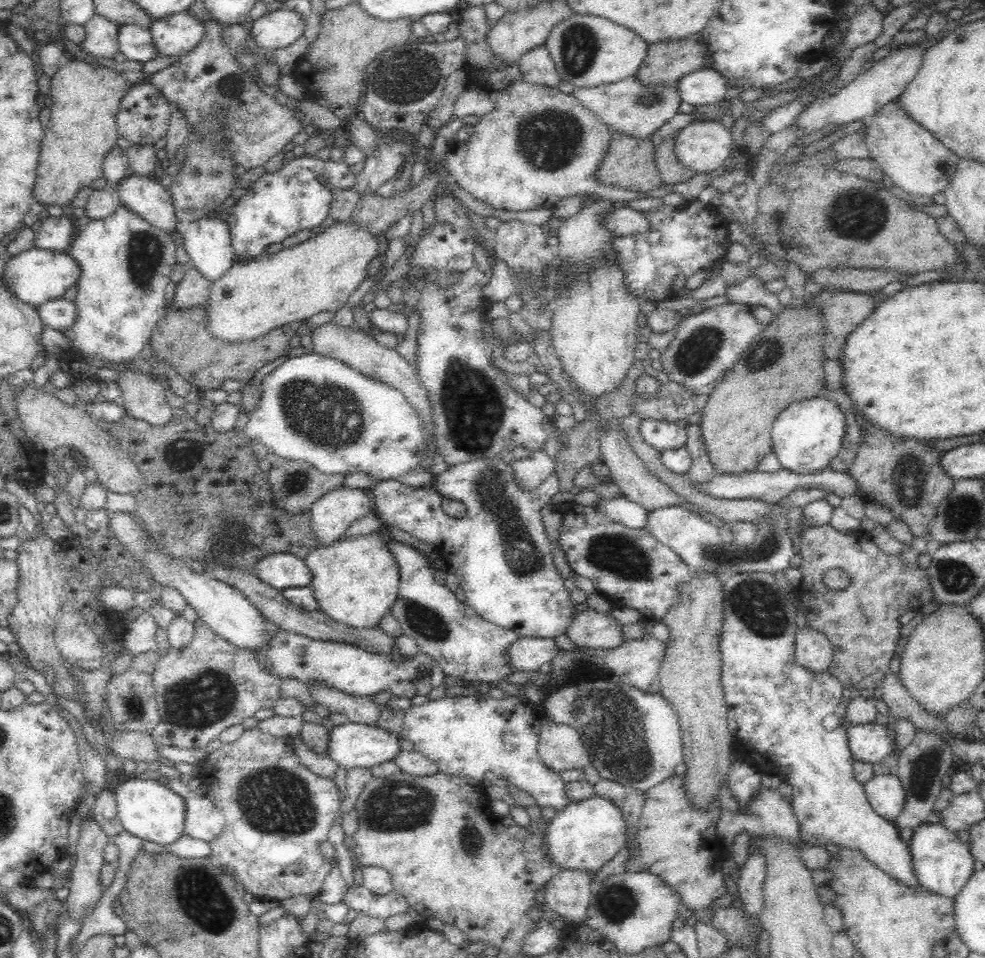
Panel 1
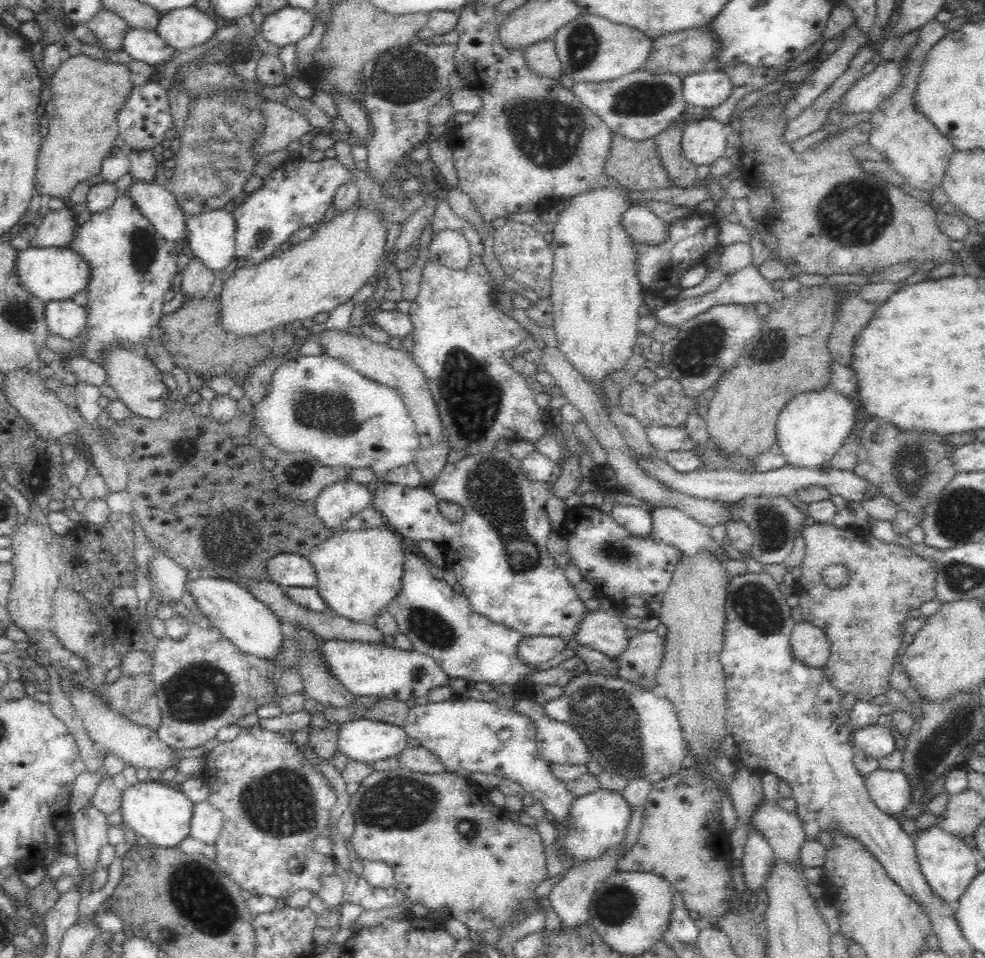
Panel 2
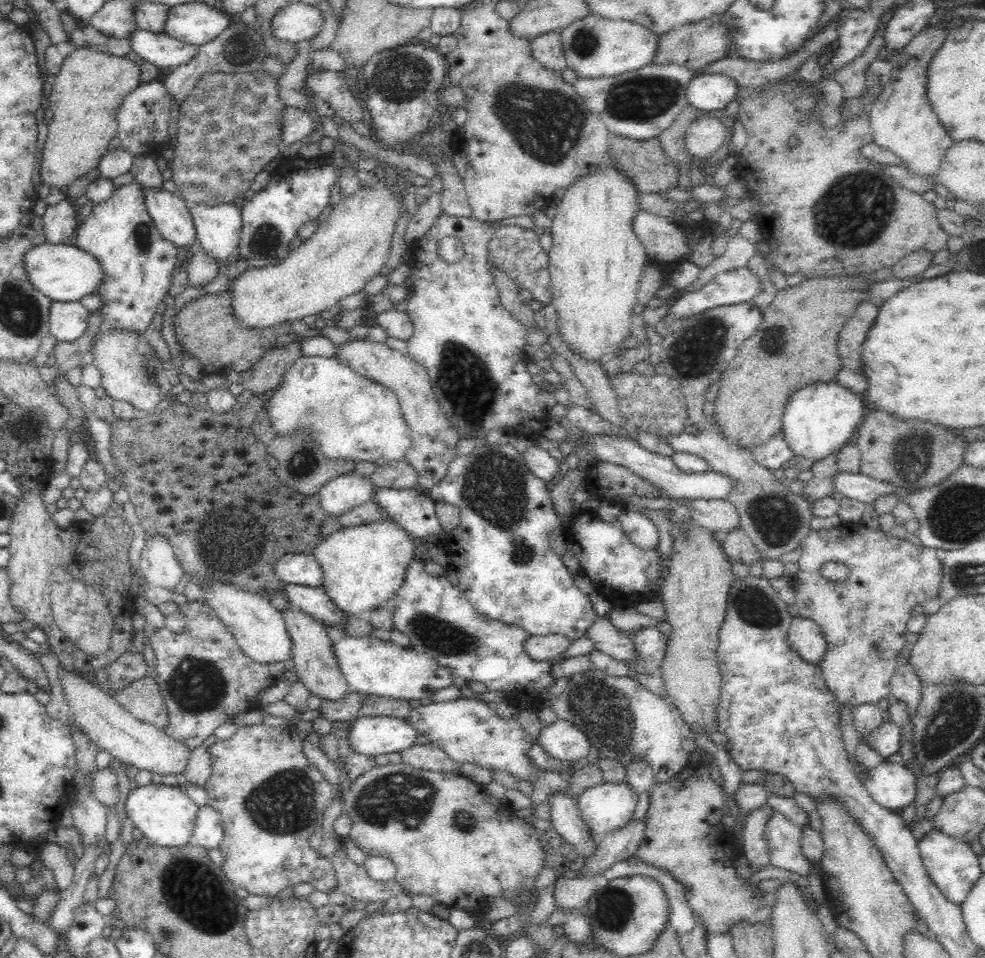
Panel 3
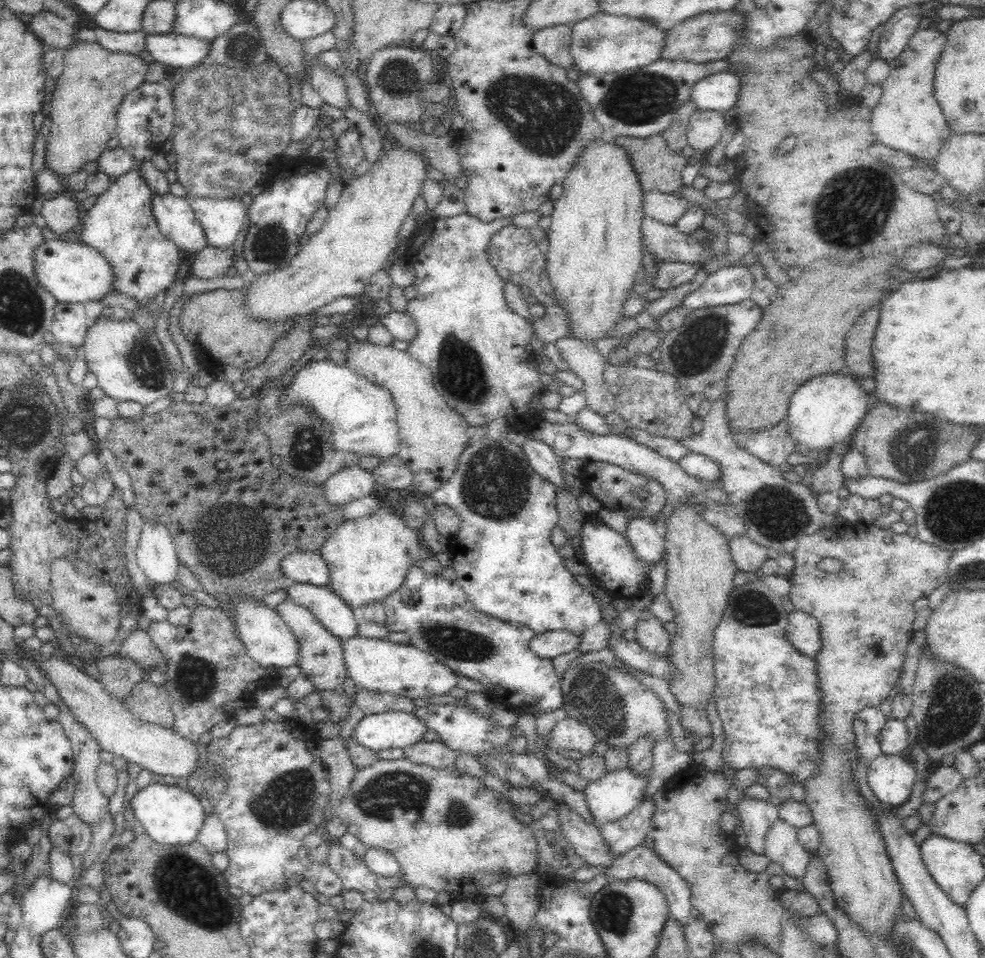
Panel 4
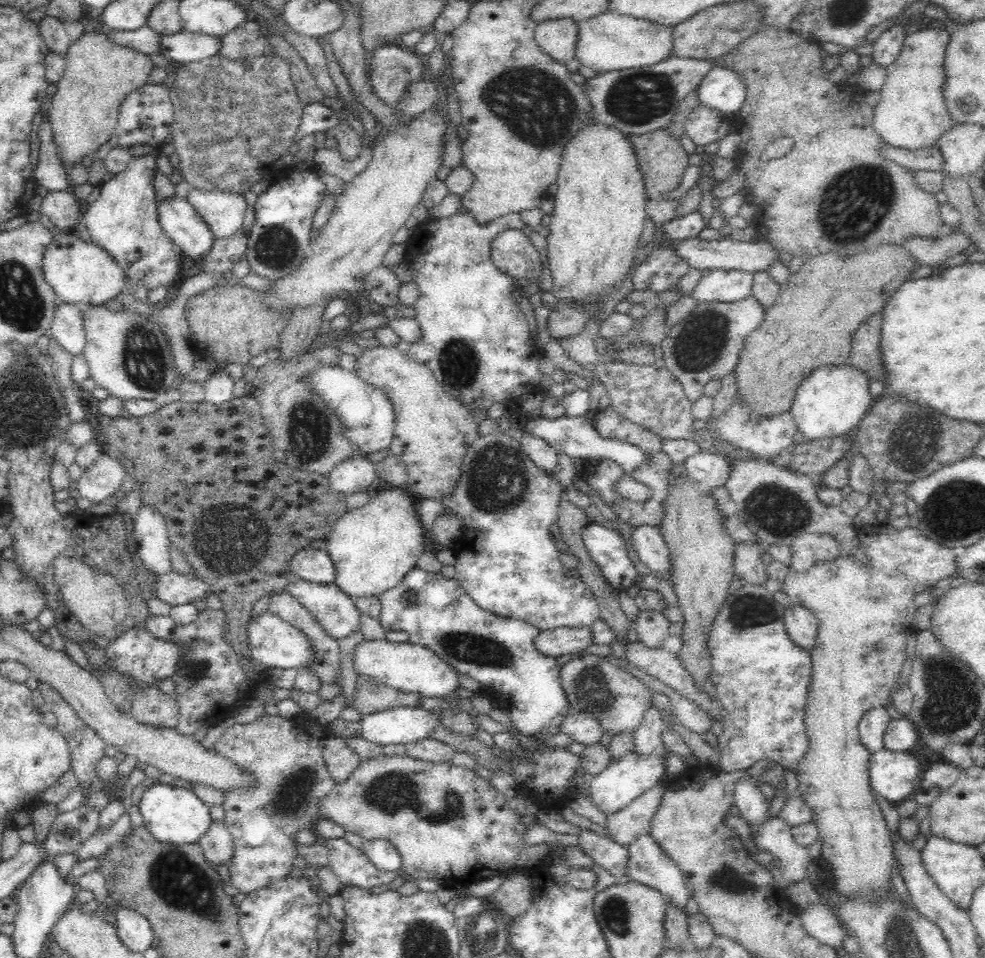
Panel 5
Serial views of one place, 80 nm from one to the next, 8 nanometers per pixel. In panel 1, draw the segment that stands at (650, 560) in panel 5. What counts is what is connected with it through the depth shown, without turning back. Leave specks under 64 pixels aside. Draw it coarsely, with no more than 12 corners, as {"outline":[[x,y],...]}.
{"outline":[[623,494],[594,506],[628,528],[645,528],[648,511]]}

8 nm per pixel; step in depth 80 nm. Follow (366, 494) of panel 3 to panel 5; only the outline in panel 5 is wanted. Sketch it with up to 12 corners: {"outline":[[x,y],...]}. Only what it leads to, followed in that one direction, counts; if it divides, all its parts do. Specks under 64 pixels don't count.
{"outline":[[366,456],[330,472],[330,489],[343,496],[366,492],[376,477]]}

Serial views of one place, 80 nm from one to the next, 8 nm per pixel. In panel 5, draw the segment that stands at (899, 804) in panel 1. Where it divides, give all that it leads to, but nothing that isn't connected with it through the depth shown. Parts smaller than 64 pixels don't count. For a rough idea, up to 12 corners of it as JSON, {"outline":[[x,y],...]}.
{"outline":[[883,748],[868,764],[871,788],[909,800],[921,774],[913,751]]}

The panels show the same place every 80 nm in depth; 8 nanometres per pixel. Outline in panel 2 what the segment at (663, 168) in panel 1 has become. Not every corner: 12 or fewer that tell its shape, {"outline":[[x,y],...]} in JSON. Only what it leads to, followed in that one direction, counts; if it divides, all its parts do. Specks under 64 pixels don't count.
{"outline":[[684,123],[653,139],[671,182],[692,187],[698,166],[682,154]]}

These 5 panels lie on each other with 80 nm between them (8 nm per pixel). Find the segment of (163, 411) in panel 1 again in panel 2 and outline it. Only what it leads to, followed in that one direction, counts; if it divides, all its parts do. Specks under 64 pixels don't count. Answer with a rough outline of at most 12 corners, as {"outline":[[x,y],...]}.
{"outline":[[145,347],[112,350],[106,383],[132,416],[162,420],[169,383]]}

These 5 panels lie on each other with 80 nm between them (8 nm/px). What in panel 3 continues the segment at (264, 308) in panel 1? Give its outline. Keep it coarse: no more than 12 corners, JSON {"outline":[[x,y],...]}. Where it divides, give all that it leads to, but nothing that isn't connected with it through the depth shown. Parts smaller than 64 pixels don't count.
{"outline":[[406,182],[341,199],[276,264],[231,274],[252,329],[338,307],[378,275]]}

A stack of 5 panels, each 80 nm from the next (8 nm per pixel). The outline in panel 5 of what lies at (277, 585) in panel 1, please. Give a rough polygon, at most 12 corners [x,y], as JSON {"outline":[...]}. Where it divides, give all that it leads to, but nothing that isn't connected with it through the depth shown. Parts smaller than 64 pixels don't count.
{"outline":[[305,548],[290,556],[298,579],[334,583],[334,562],[324,549]]}

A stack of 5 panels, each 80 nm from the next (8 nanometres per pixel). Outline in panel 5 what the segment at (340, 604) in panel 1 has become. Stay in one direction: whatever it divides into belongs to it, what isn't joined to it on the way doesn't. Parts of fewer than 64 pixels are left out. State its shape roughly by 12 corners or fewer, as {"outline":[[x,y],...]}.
{"outline":[[391,487],[344,513],[325,545],[354,602],[424,552],[414,500]]}

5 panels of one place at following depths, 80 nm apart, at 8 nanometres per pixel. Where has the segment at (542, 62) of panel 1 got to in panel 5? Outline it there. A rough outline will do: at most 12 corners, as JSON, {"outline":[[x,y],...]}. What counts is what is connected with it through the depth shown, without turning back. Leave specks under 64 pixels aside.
{"outline":[[578,22],[536,25],[536,44],[556,62],[574,66]]}

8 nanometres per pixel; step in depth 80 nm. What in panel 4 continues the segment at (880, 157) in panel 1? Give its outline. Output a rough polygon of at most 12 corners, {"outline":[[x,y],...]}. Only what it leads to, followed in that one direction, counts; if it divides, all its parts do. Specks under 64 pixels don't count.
{"outline":[[919,28],[871,109],[877,142],[935,168],[953,134],[932,92],[946,32]]}

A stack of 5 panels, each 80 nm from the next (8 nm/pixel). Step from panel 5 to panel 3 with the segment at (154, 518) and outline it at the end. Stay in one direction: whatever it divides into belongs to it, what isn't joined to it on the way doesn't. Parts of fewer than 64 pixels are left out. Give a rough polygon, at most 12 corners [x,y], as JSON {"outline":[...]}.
{"outline":[[147,535],[140,568],[150,587],[176,592],[185,575],[172,544]]}

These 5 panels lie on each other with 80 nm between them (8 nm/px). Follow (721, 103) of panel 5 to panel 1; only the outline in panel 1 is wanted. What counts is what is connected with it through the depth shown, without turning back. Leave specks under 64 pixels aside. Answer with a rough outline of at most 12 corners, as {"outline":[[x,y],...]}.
{"outline":[[712,68],[677,82],[680,100],[692,105],[721,102],[726,79]]}

